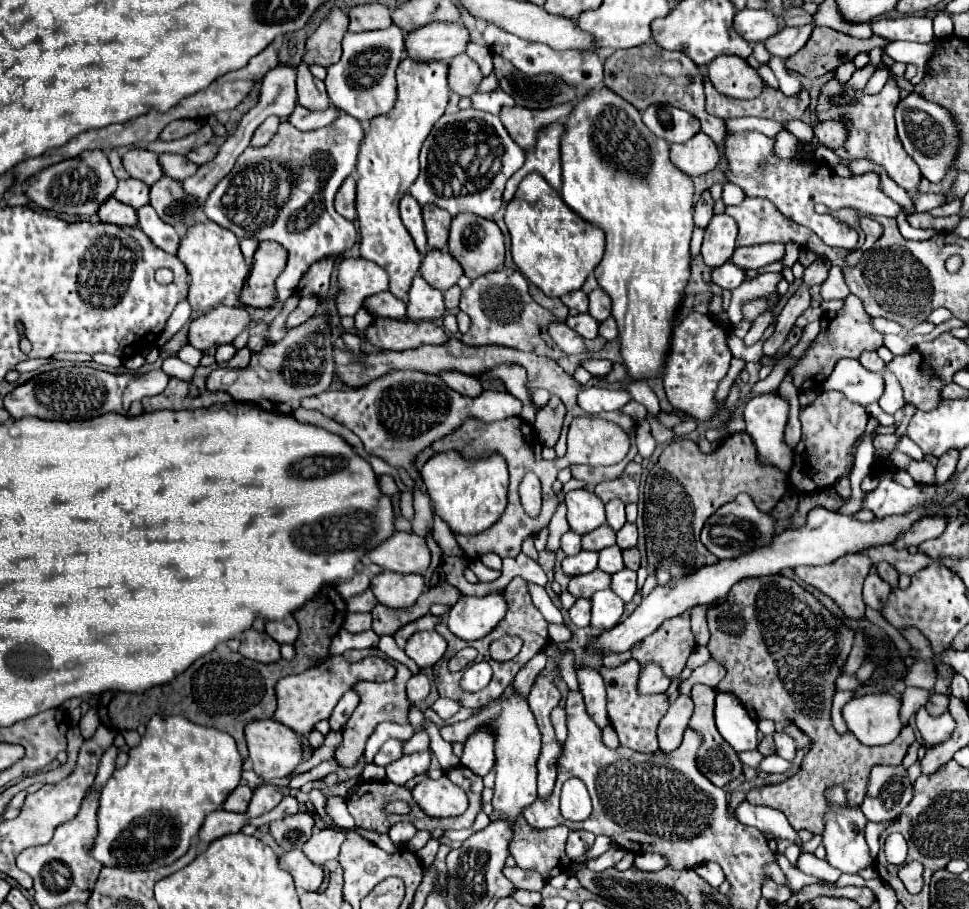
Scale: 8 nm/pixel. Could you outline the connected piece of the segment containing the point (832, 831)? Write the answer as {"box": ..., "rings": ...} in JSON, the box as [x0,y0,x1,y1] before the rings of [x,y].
{"box":[824,788,874,874],"rings":[[[832,788],[826,792],[828,802],[834,806],[834,810],[830,810],[826,814],[826,828],[824,828],[824,846],[826,846],[826,860],[830,866],[838,868],[840,872],[846,874],[858,874],[860,870],[868,868],[874,864],[874,858],[870,856],[870,848],[864,840],[864,826],[866,826],[866,818],[862,814],[860,808],[844,808],[844,792],[842,788]]]}

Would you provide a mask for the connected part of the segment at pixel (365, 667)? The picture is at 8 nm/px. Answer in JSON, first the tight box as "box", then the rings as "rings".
{"box":[274,656,396,736],"rings":[[[334,656],[328,662],[324,662],[318,668],[310,668],[302,674],[296,676],[286,676],[276,684],[276,698],[278,698],[278,708],[274,712],[274,720],[286,724],[292,728],[296,734],[306,736],[316,722],[330,718],[334,706],[342,698],[344,692],[348,692],[356,682],[360,680],[372,680],[372,682],[386,682],[394,678],[396,668],[390,662],[377,656],[371,656],[366,660],[348,664],[342,656]]]}

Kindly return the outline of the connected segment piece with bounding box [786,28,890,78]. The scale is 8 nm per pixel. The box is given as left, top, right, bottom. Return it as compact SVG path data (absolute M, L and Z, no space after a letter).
M814 28L806 46L786 58L786 68L816 78L852 60L858 52L870 52L872 48L884 48L886 44L890 44L890 40L882 40L880 36L860 40L846 36L844 32L834 32L832 28Z

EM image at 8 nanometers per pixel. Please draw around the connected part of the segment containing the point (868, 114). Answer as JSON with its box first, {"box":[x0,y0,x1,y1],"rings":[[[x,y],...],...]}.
{"box":[814,76,922,192],"rings":[[[890,76],[886,86],[878,94],[866,94],[864,90],[850,90],[848,82],[840,82],[836,78],[830,78],[822,88],[818,96],[818,104],[814,110],[814,116],[818,122],[826,120],[846,120],[850,124],[850,132],[846,136],[846,144],[836,150],[842,158],[870,158],[876,164],[884,166],[888,176],[894,178],[898,186],[902,186],[908,192],[918,190],[918,184],[922,180],[922,174],[918,172],[918,166],[910,156],[906,156],[906,150],[902,148],[902,142],[896,134],[894,124],[894,110],[900,102],[900,88],[896,84],[896,78]]]}

